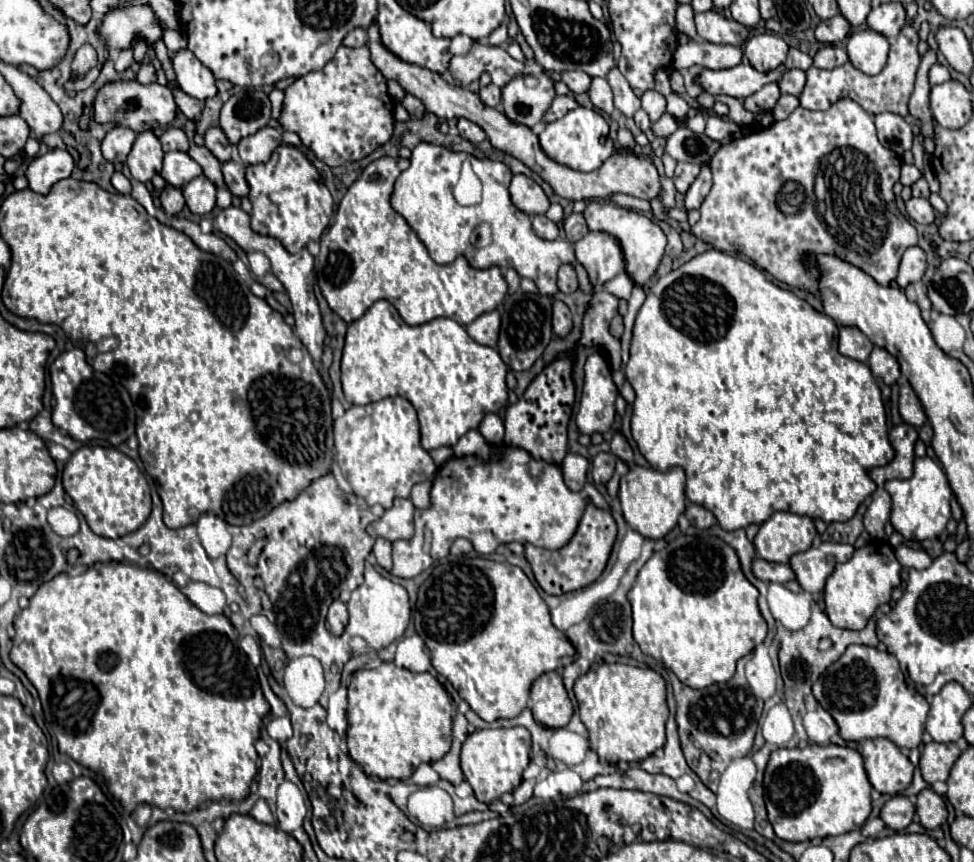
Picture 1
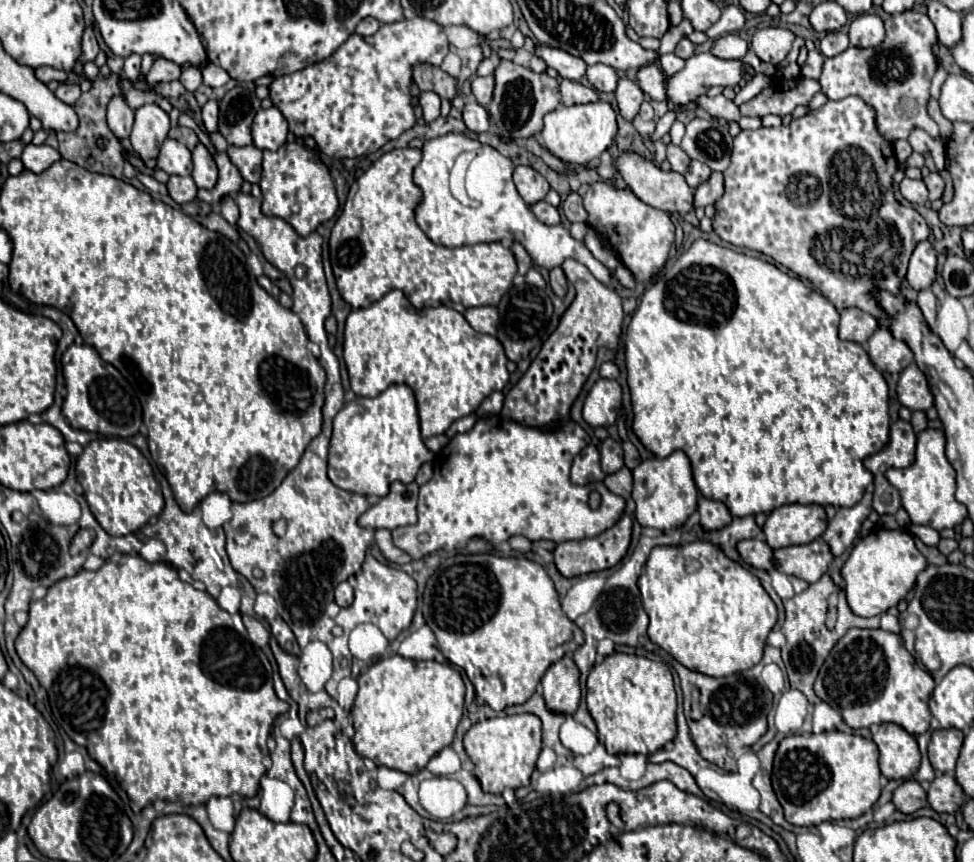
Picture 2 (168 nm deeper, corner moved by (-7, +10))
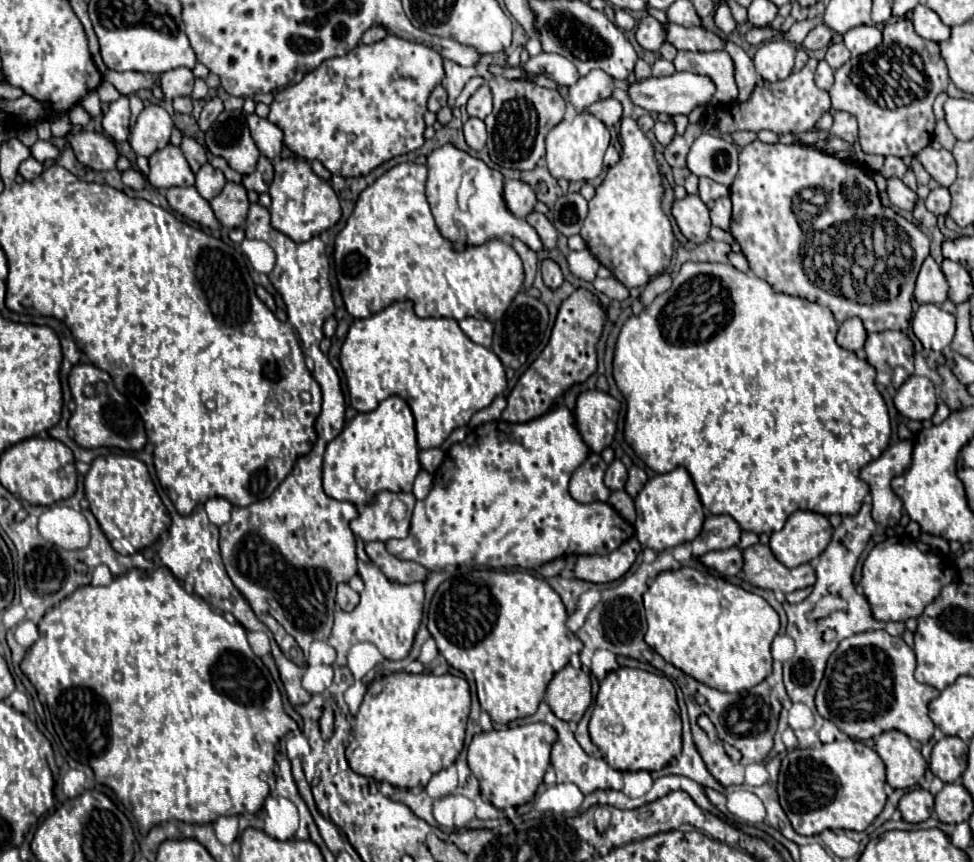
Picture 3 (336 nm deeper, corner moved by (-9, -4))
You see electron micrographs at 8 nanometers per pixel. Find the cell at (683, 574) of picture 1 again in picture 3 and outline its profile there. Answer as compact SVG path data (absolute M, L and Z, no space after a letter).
M678 568L660 572L654 578L644 594L644 606L648 620L646 644L694 680L720 692L740 692L760 684L772 672L770 644L780 630L780 618L762 596L756 596L720 576L696 568Z

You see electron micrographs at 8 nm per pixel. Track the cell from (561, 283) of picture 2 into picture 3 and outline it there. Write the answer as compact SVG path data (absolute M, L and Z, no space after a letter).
M544 260L542 262L542 276L544 276L544 284L550 288L550 290L556 290L562 286L564 282L564 276L562 276L562 270L556 262L552 260Z

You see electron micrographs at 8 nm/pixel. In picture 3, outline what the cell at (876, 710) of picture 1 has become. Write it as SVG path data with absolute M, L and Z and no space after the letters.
M868 630L840 642L830 656L822 684L816 692L818 714L834 722L854 740L868 740L888 730L900 730L910 740L926 744L934 734L928 704L940 692L914 678L914 650L884 630Z

